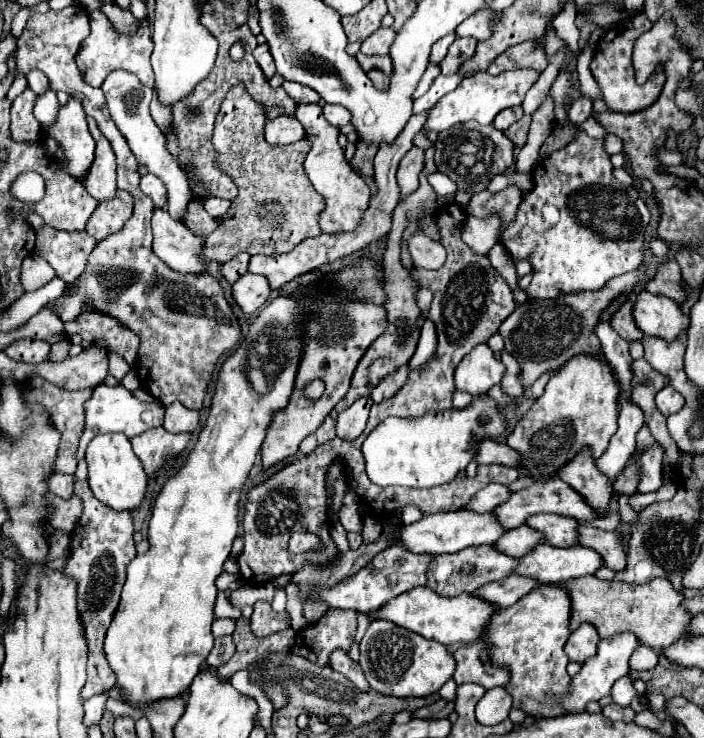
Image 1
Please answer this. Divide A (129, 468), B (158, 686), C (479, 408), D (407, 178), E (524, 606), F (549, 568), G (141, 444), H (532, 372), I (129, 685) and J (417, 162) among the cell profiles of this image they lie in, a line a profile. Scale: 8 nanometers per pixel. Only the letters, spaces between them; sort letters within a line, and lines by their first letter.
A
B I
C
D J
E
F
G
H

